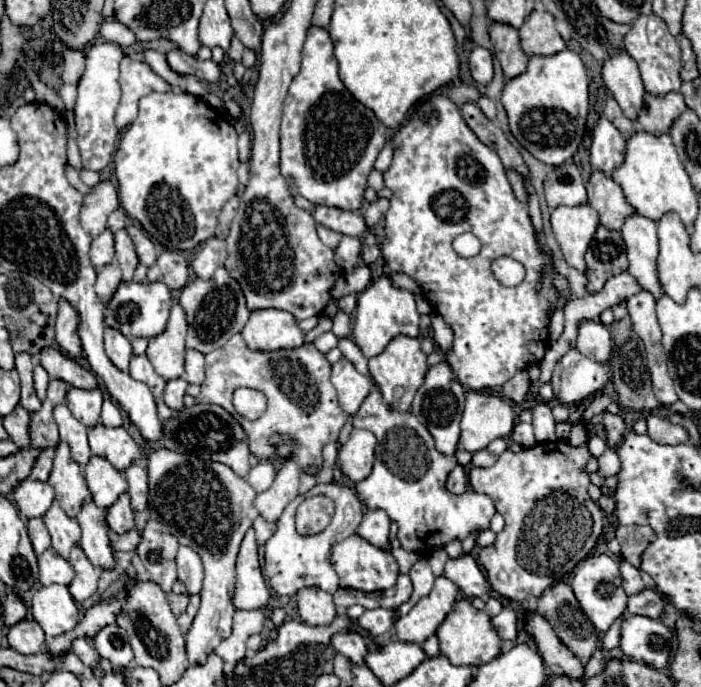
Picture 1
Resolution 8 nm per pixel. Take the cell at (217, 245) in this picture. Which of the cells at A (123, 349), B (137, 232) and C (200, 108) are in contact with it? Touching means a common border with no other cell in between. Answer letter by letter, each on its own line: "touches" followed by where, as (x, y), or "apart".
A: apart
B: apart
C: touches (202, 242)

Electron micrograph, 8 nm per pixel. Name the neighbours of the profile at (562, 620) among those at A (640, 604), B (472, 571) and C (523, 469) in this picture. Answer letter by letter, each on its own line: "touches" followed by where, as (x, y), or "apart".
A: apart
B: apart
C: touches (551, 585)

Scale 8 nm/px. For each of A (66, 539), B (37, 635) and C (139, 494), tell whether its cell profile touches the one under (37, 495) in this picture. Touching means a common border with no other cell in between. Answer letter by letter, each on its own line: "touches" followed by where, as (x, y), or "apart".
A: touches (48, 509)
B: apart
C: apart

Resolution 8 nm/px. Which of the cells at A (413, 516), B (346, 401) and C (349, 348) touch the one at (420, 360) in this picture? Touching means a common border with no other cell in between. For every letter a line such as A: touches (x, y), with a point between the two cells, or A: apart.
A: touches (388, 406)
B: touches (372, 381)
C: touches (368, 368)

